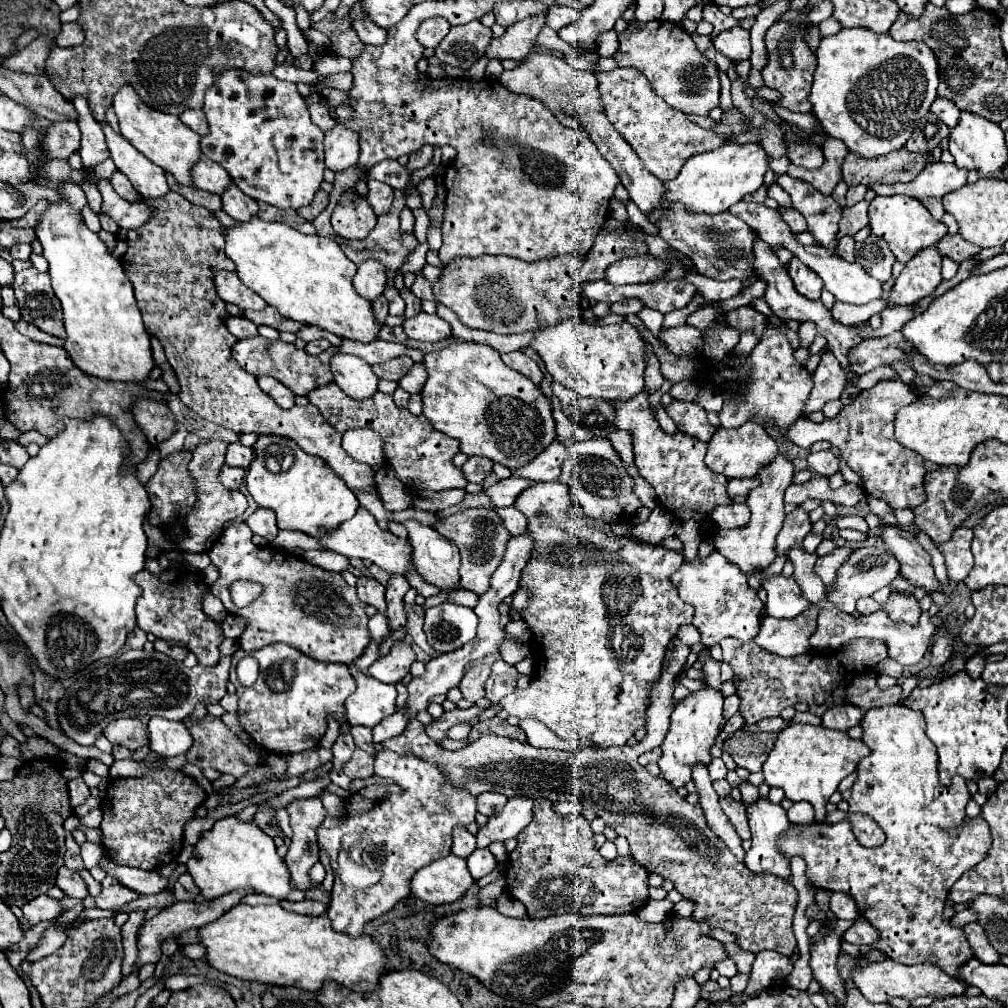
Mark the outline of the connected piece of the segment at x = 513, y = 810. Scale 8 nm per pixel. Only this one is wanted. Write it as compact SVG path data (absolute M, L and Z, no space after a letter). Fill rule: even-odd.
M511 797L503 811L495 817L489 817L489 823L477 833L477 847L487 847L493 841L505 841L517 837L533 817L533 799L529 797Z

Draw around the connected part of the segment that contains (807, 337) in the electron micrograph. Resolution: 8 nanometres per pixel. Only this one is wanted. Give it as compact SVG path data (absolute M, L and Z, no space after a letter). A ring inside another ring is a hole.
M803 321L799 325L799 339L801 339L801 347L809 347L817 337L817 329L813 325L813 321Z

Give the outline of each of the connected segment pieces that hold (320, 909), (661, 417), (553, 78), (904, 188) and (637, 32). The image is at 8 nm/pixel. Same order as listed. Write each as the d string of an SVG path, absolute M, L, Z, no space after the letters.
M305 899L301 903L291 903L291 901L281 901L281 907L287 909L287 911L293 911L293 913L301 913L301 915L323 915L327 905L321 903L321 901L311 901L311 899Z
M662 403L655 405L654 409L656 411L656 419L659 422L660 427L665 432L669 434L675 434L679 431L673 420L667 415L665 407Z
M535 41L529 55L527 55L527 59L521 65L517 65L515 69L511 69L511 71L503 71L499 81L507 89L511 89L513 93L531 95L531 97L543 101L549 109L565 111L573 119L577 119L585 127L585 131L589 133L591 141L597 145L599 153L613 165L613 169L617 171L621 183L629 189L629 197L637 203L637 207L643 213L657 207L657 203L661 199L661 193L663 193L663 183L645 169L645 165L641 163L637 153L631 149L631 145L627 145L627 141L615 131L615 127L603 115L595 73L571 67L565 59L555 57L549 47Z
M933 161L917 175L915 181L895 183L895 185L871 183L869 187L877 195L903 193L903 195L915 197L929 209L933 219L941 219L945 215L945 209L943 209L943 203L941 203L943 195L961 189L965 185L965 177L967 177L967 169L957 169L955 163Z
M663 19L649 23L631 21L629 27L619 35L619 51L613 55L613 59L621 67L633 67L641 71L651 81L655 93L663 97L667 105L683 111L685 115L693 113L707 117L711 109L719 107L719 67L697 51L691 35L677 23Z

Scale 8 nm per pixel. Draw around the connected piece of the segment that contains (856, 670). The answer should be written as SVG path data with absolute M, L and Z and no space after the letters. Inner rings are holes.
M727 637L721 641L723 661L729 663L735 671L733 683L737 687L737 695L741 699L739 713L745 719L745 725L753 725L761 719L779 715L785 707L793 707L797 703L807 705L825 705L837 707L847 705L845 691L853 677L863 675L873 669L887 657L885 641L869 641L857 639L849 645L843 645L839 651L815 651L797 657L773 657L773 653L765 653L765 649L757 645L747 645L737 641L735 637Z

